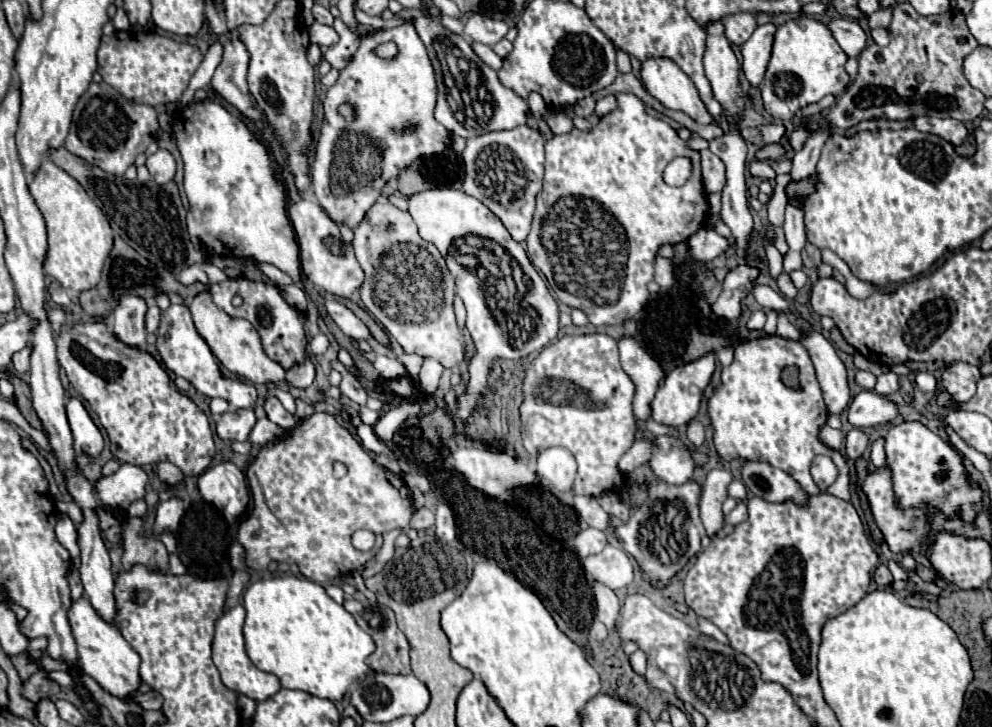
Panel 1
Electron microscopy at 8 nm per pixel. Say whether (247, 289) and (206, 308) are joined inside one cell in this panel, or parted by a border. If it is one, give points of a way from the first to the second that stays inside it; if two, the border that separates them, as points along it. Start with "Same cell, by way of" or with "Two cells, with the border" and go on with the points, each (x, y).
Two cells, with the border (212, 284), (210, 293), (213, 302), (216, 302), (217, 306), (223, 308), (227, 314), (233, 315), (233, 318)

